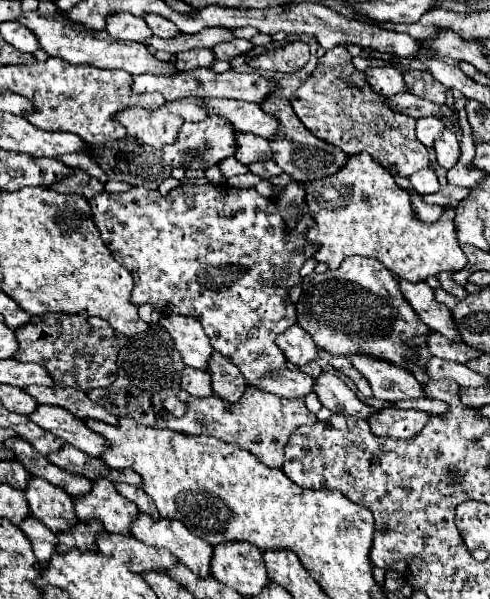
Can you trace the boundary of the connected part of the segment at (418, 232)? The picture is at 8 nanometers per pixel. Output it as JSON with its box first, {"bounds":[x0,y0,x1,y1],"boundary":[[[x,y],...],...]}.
{"bounds":[305,153,467,283],"boundary":[[[367,153],[351,155],[335,175],[307,183],[305,203],[315,221],[313,231],[305,231],[305,237],[309,243],[319,245],[313,259],[325,263],[329,269],[337,269],[347,257],[361,255],[377,259],[399,279],[417,283],[441,271],[461,271],[467,265],[467,257],[455,235],[455,209],[447,207],[441,219],[429,225],[419,221],[409,193]]]}

